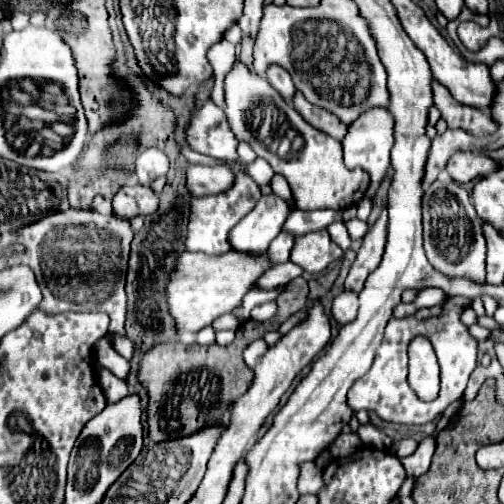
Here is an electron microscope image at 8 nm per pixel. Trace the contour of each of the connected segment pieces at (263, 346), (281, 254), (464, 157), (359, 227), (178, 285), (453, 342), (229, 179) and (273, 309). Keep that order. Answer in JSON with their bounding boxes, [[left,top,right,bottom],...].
[[243,339,269,367],[267,233,295,265],[447,153,501,183],[345,219,369,243],[167,251,271,333],[347,295,477,425],[187,165,235,197],[251,301,277,321]]

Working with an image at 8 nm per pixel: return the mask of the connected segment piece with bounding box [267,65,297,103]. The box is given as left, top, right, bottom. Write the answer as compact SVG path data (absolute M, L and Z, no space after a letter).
M271 65L271 67L267 69L267 81L279 91L279 95L281 95L283 99L287 99L287 103L293 101L293 95L297 93L297 89L295 89L295 85L293 85L293 81L291 81L291 75L289 75L283 67Z

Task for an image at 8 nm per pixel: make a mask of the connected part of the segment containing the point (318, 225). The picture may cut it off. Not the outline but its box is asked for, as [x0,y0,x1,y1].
[285,209,341,235]

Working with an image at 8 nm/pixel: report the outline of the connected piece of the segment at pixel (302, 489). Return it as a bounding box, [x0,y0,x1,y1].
[299,463,323,493]

